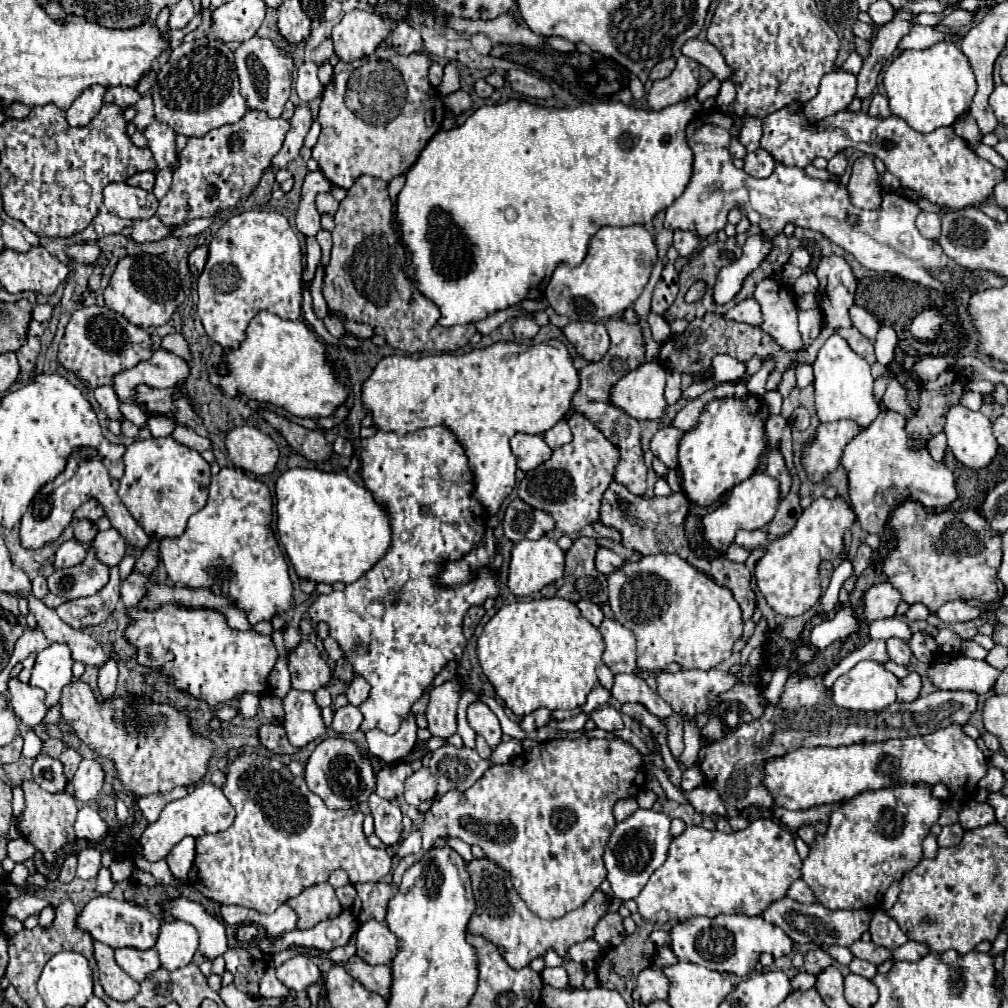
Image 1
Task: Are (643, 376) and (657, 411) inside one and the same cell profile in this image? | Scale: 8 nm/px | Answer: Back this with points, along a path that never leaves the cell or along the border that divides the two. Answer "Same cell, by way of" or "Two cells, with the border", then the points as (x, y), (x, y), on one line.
Same cell, by way of (643, 394)

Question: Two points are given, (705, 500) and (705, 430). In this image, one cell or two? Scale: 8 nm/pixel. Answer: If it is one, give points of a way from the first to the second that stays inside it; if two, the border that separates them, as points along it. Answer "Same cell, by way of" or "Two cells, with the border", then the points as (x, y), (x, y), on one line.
Same cell, by way of (701, 465)

